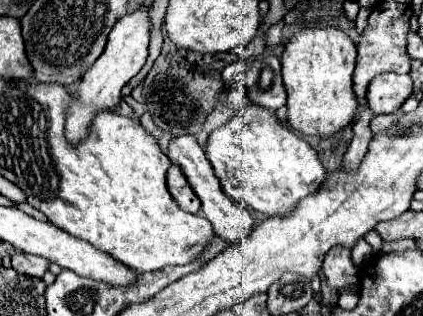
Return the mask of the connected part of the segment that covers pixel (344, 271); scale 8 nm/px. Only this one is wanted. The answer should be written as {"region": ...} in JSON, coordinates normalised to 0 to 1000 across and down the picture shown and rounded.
{"region":[[[787,782],[764,826],[764,870],[778,908],[811,915],[849,896],[849,858],[830,820],[830,782]]]}

